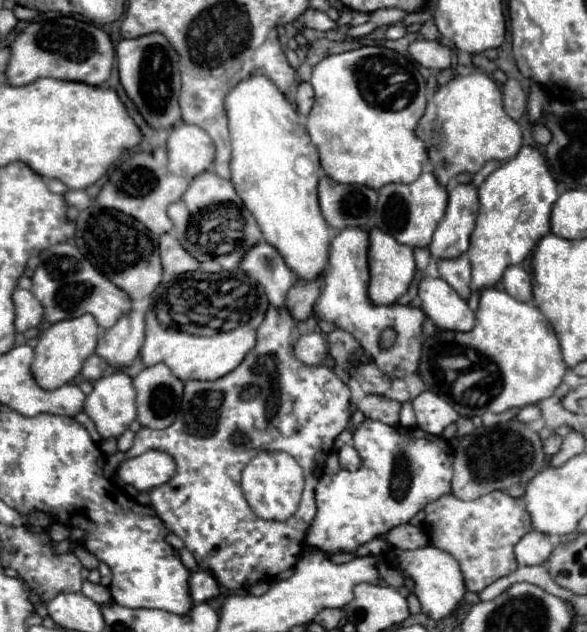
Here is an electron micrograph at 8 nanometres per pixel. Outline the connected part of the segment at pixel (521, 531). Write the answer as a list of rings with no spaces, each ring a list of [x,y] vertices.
[[[493,491],[473,501],[463,501],[449,493],[429,503],[425,507],[425,515],[425,527],[431,537],[431,545],[451,553],[459,561],[465,587],[475,593],[517,569],[513,549],[517,541],[533,529],[525,511],[525,501],[521,497],[515,499],[505,495],[503,491]]]

